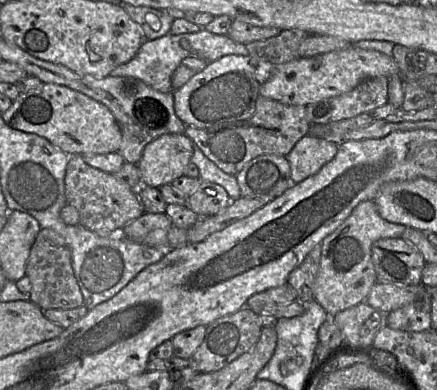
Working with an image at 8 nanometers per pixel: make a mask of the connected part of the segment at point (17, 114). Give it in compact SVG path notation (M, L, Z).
M44 83L20 95L2 114L11 128L36 134L68 155L118 152L122 142L120 128L111 111L98 101L66 86Z

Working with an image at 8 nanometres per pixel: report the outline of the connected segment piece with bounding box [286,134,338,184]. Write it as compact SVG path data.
M307 134L286 156L290 164L291 181L297 184L316 174L335 157L337 151L336 143Z

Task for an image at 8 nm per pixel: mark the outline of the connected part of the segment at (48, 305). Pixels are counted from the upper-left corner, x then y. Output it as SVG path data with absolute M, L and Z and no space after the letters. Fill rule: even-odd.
M42 228L26 262L26 276L32 284L30 301L42 310L68 310L83 306L84 299L72 268L71 251L65 239L52 229Z

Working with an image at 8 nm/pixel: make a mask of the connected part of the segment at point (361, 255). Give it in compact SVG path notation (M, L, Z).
M365 200L322 240L321 259L314 283L314 300L322 306L329 317L365 301L378 281L371 259L372 244L383 238L399 238L406 228L405 225L383 219L374 200Z

